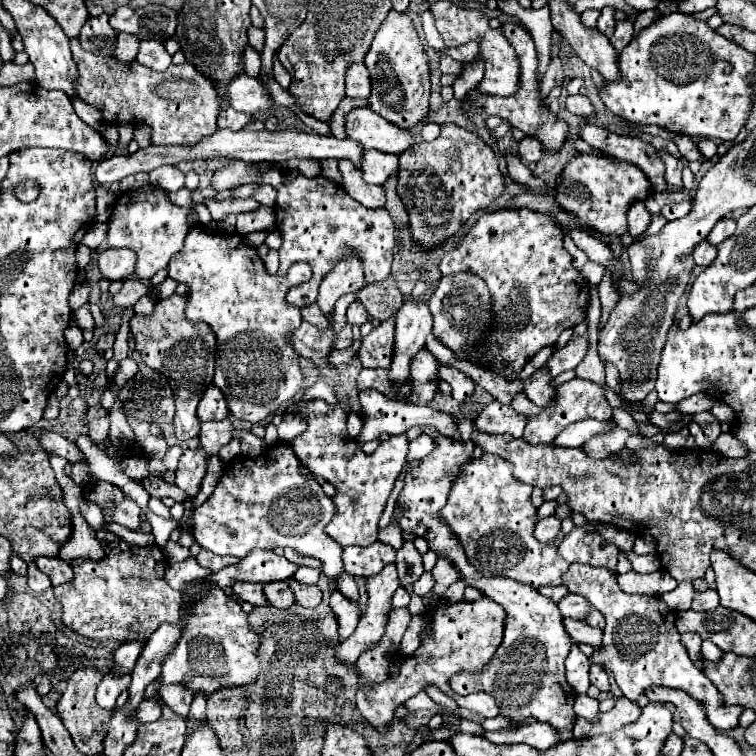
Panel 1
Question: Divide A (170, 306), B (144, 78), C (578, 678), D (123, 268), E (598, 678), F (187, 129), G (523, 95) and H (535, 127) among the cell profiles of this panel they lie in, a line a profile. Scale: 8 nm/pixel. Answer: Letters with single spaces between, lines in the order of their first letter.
A
B F
C
D
E
G H

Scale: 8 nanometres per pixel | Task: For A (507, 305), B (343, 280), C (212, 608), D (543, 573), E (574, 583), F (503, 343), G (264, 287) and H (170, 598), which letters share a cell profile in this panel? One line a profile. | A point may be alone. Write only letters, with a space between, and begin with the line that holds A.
A F
B
C
D
E
G
H

